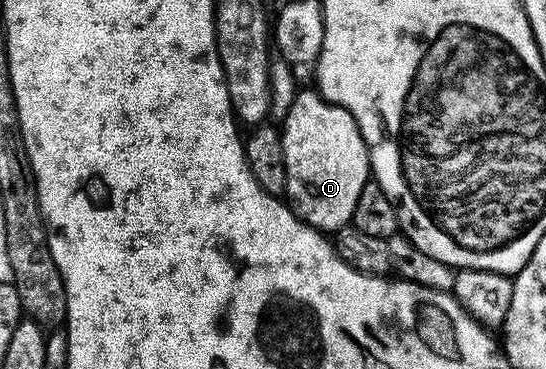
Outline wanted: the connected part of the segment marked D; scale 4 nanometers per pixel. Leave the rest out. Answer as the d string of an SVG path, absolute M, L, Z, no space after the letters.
M301 89L296 92L294 101L283 118L283 125L285 127L280 128L280 133L287 169L285 195L293 210L304 223L309 223L322 233L336 233L341 228L350 226L355 213L355 201L359 201L363 185L371 179L369 150L365 147L357 122L347 109L325 99L316 90Z

